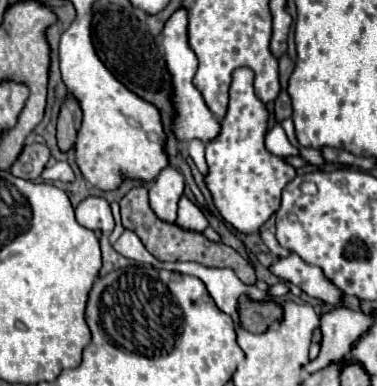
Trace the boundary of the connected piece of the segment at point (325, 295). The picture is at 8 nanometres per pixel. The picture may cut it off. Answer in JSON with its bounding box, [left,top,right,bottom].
[270,253,342,305]

